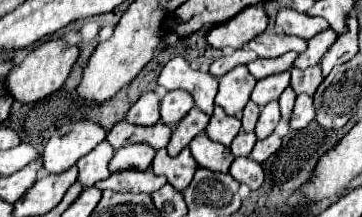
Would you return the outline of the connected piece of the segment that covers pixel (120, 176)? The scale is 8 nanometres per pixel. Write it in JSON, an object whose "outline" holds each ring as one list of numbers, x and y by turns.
{"outline":[[123,170,123,172,115,172,109,178,105,178,103,182,97,182,95,188,99,190,115,190,115,192,155,192,165,184,165,176,157,176,151,170]]}

